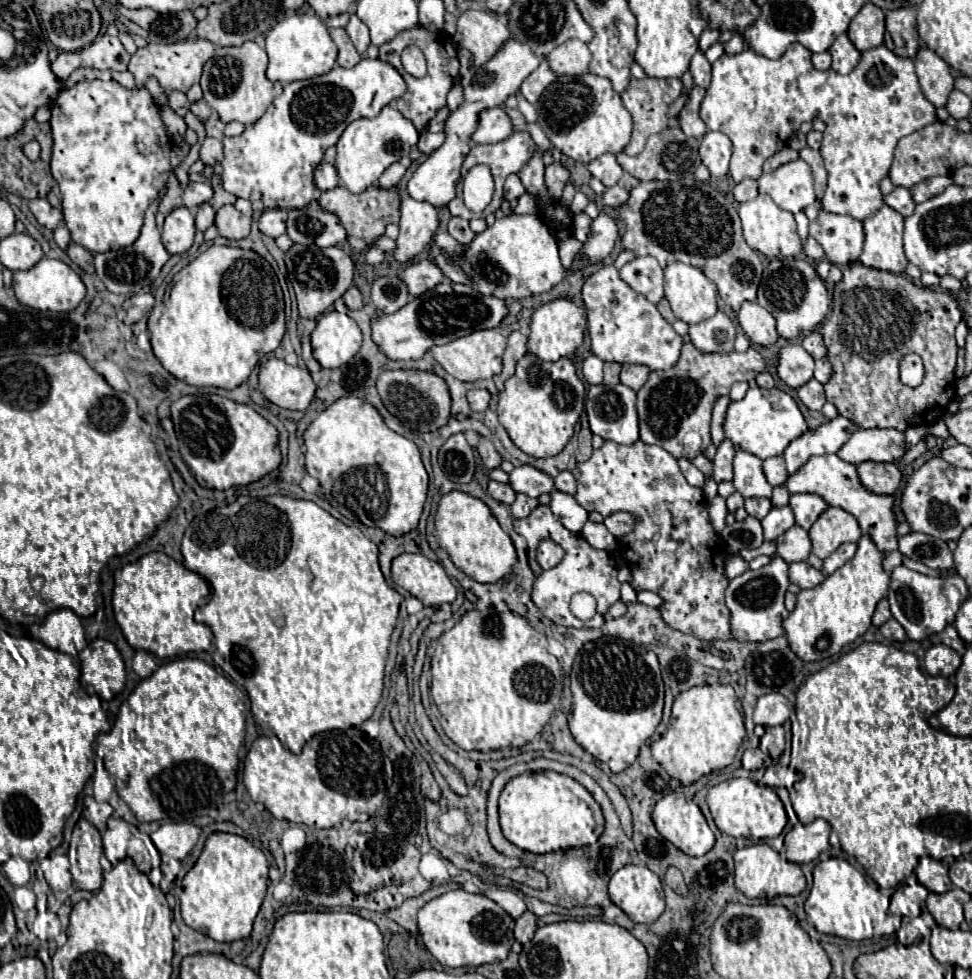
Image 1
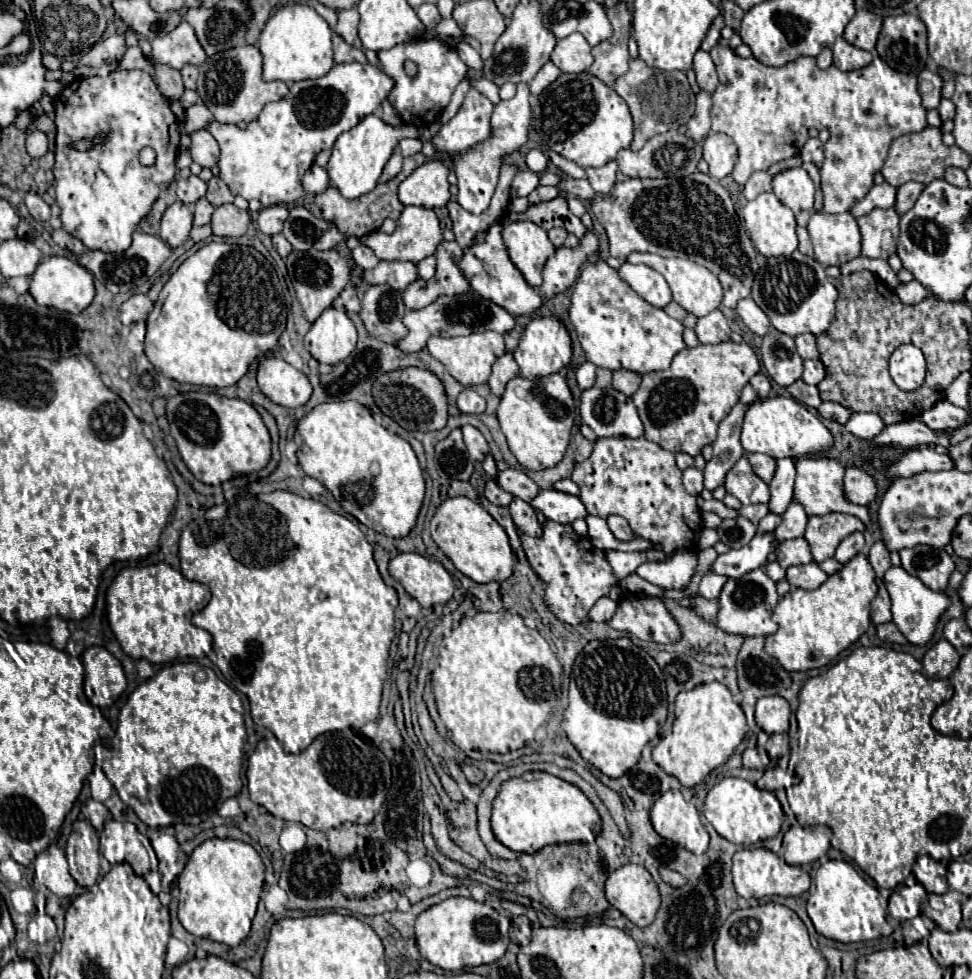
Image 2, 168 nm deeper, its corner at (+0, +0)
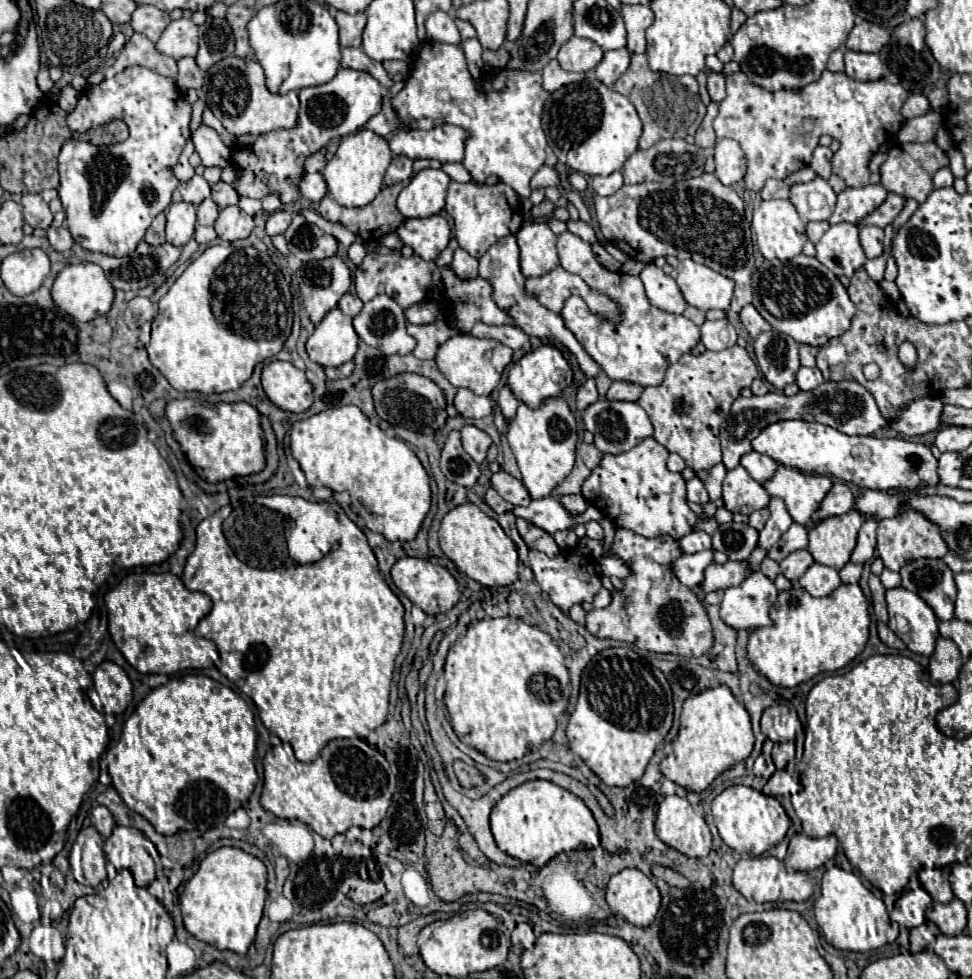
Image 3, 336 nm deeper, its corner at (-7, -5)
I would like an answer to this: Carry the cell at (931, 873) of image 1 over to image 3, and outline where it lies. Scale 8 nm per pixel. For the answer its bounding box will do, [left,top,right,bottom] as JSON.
[920,869,954,903]

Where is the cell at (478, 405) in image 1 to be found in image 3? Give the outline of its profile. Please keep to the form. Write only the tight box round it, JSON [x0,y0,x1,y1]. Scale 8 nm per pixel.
[454,389,492,419]

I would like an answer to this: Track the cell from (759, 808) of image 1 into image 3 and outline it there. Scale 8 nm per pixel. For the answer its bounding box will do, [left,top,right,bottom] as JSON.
[712,785,790,855]

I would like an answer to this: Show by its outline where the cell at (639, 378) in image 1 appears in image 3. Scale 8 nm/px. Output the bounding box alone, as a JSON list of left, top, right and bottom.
[606,381,644,401]

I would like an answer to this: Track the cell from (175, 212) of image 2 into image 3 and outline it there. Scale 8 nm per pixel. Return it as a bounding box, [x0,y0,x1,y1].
[166,203,196,247]

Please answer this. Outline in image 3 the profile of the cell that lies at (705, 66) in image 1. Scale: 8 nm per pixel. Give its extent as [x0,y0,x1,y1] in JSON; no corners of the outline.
[706,71,726,103]

